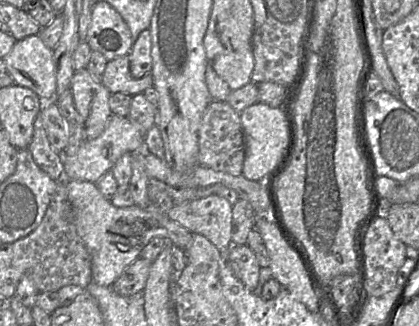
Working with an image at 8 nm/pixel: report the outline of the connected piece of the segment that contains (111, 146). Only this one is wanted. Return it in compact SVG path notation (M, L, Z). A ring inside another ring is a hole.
M111 114L103 132L95 139L87 139L79 146L70 146L61 153L64 180L90 181L96 183L111 171L116 161L125 153L133 153L144 146L144 133L127 116Z

